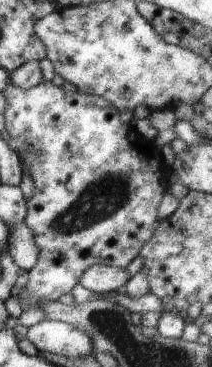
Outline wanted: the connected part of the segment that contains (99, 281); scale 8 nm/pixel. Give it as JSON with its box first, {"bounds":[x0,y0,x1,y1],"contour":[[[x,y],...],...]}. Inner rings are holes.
{"bounds":[79,265,129,293],"contour":[[[91,265],[83,271],[79,284],[94,293],[115,291],[129,281],[129,273],[115,266]]]}

